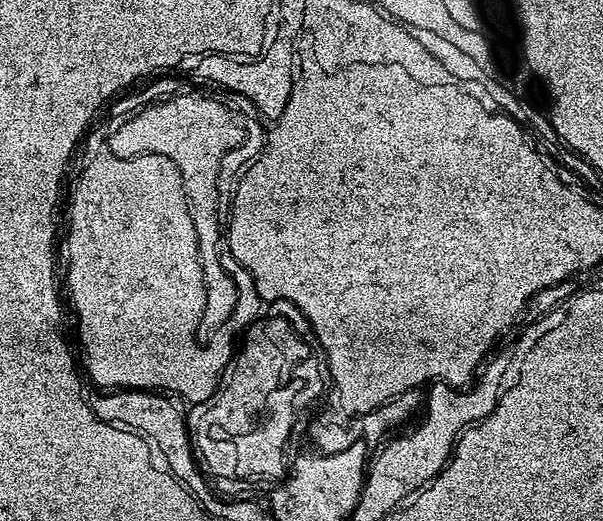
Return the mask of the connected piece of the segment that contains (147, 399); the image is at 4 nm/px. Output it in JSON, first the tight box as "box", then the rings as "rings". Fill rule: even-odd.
{"box":[90,389,208,504],"rings":[[[116,389],[111,393],[96,394],[100,395],[91,396],[90,402],[92,412],[98,418],[113,423],[116,427],[122,427],[126,431],[133,431],[135,435],[140,435],[147,443],[151,443],[158,449],[158,453],[162,453],[162,457],[166,457],[166,465],[172,476],[200,504],[207,504],[208,487],[204,484],[205,476],[198,466],[198,459],[190,442],[190,428],[186,422],[185,412],[183,410],[180,412],[171,398],[143,389]]]}

